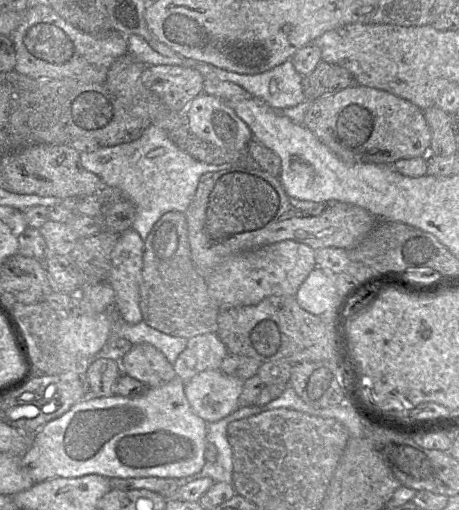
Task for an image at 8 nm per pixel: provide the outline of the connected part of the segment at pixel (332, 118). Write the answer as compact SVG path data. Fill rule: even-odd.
M354 86L311 102L303 125L347 164L392 165L402 159L425 157L431 131L415 104L383 90Z

